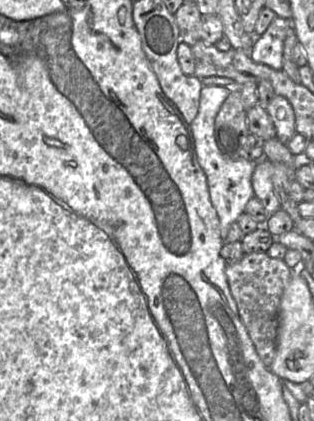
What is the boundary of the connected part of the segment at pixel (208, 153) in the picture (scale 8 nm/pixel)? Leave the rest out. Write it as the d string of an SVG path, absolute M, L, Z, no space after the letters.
M203 86L201 89L199 110L195 119L191 123L195 152L198 158L198 162L206 175L210 201L218 216L220 235L224 240L224 243L230 226L234 222L236 222L238 218L244 213L248 201L254 197L254 191L252 187L252 175L256 164L259 161L251 159L230 160L219 151L215 138L215 118L222 104L230 93L231 90L226 87Z

